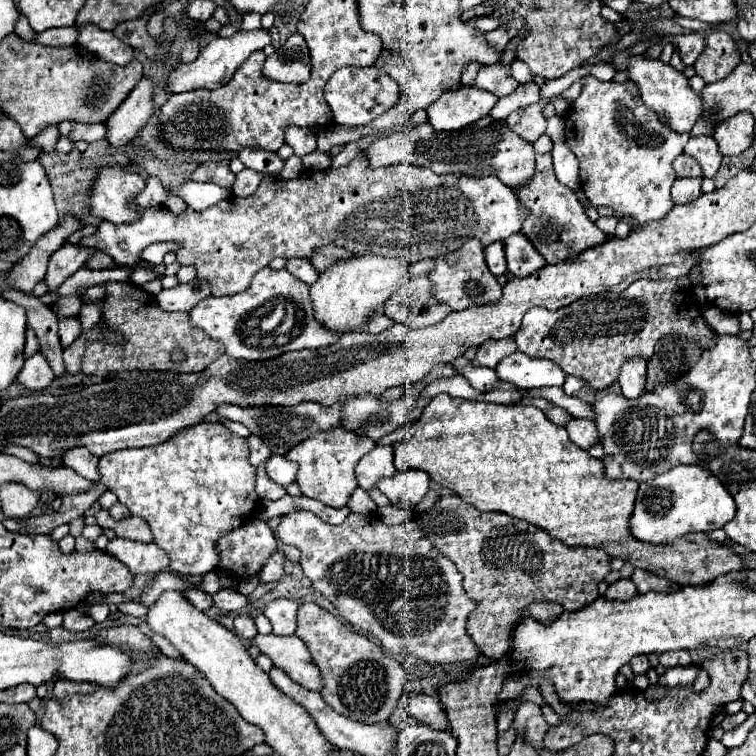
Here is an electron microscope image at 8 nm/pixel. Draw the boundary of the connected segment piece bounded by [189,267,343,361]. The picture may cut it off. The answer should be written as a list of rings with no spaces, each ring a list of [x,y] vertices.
[[[269,267],[255,273],[251,287],[243,293],[203,299],[189,311],[189,319],[197,329],[205,331],[205,335],[223,343],[225,355],[245,361],[273,359],[287,351],[319,349],[337,343],[343,335],[343,331],[329,331],[317,323],[309,299],[309,285],[295,279],[285,269],[273,271]]]

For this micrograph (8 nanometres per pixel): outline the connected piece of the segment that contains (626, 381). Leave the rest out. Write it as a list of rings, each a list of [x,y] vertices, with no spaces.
[[[627,359],[625,367],[621,367],[619,375],[619,385],[625,397],[639,397],[641,391],[645,391],[645,369],[647,361],[645,359]]]

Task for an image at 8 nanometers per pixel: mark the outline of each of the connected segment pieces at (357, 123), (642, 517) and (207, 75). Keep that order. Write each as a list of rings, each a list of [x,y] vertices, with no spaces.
[[[341,67],[337,69],[325,85],[325,99],[331,107],[333,121],[337,125],[361,127],[363,123],[371,123],[385,111],[389,111],[399,99],[399,87],[385,75],[381,69],[371,67]]]
[[[679,465],[653,481],[639,485],[635,511],[631,517],[631,531],[637,539],[647,543],[673,543],[695,531],[721,529],[735,517],[735,501],[719,483],[719,479],[701,465]]]
[[[255,29],[255,31],[239,31],[233,37],[215,37],[209,45],[205,45],[199,53],[199,57],[193,63],[179,65],[173,69],[167,77],[167,91],[173,93],[183,93],[183,91],[193,91],[193,89],[219,89],[223,83],[227,83],[235,69],[257,49],[263,49],[265,45],[271,43],[271,33],[267,29]]]

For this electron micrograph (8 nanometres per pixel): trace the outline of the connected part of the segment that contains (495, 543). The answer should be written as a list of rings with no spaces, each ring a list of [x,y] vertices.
[[[443,495],[441,501],[431,511],[421,513],[419,519],[435,547],[447,559],[451,559],[463,575],[463,587],[469,593],[469,597],[477,603],[477,609],[469,617],[467,633],[473,637],[481,653],[491,661],[505,659],[505,655],[509,653],[513,629],[523,619],[523,611],[525,607],[529,607],[529,603],[557,601],[563,605],[565,611],[579,611],[599,597],[597,583],[603,581],[603,577],[611,571],[611,557],[607,553],[591,547],[569,547],[553,539],[543,529],[529,525],[521,519],[509,517],[505,513],[477,511],[473,505],[461,501],[459,495]]]

